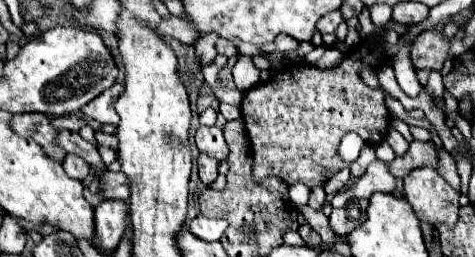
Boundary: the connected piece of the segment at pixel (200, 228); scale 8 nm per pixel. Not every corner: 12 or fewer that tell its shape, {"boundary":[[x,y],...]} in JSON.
{"boundary":[[196,215],[190,231],[202,241],[220,241],[226,219]]}

